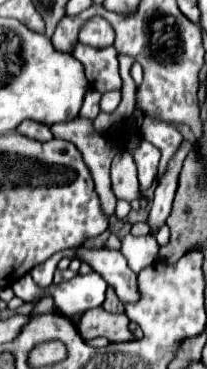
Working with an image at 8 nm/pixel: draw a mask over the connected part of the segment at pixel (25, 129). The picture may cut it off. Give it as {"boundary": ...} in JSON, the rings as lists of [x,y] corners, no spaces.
{"boundary":[[[23,121],[17,131],[21,135],[27,135],[31,139],[37,139],[37,141],[51,141],[53,139],[53,133],[49,129],[49,125],[43,125],[43,123],[37,123],[37,121]]]}

